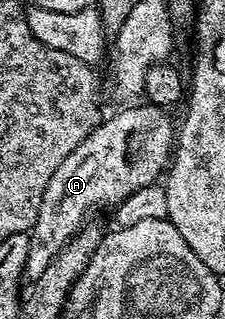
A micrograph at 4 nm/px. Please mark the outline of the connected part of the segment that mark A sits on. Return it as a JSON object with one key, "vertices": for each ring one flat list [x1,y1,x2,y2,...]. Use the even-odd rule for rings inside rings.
{"vertices":[[150,103,143,105,133,106,131,113,124,117,115,113,108,121,100,120,95,130,67,156,65,163,53,171,53,179,49,179,49,187,45,187,45,196,41,199,41,211,37,211,37,223,30,234,25,270,28,282,33,283,44,274,45,267,53,263,61,247,65,247,65,243,84,224,83,215,94,205,114,207,133,195,133,191,154,185,164,176,177,144,177,125,171,122,166,108],[139,129,147,145,141,146,139,157,131,161,131,148]]}

